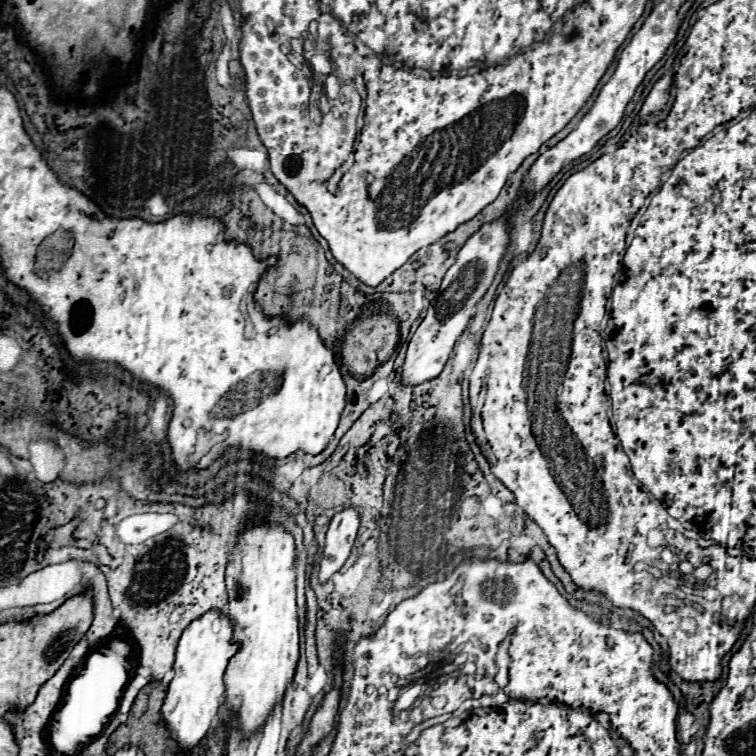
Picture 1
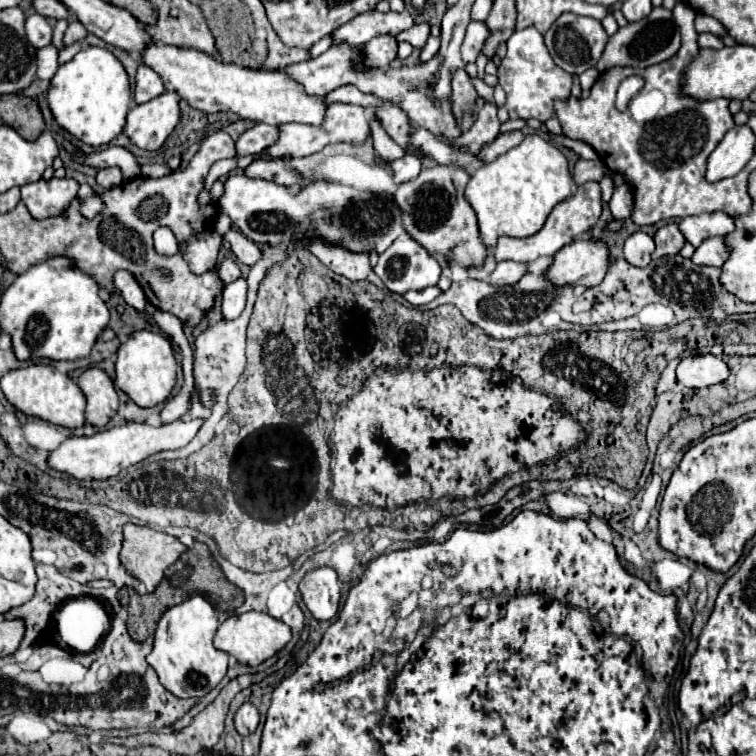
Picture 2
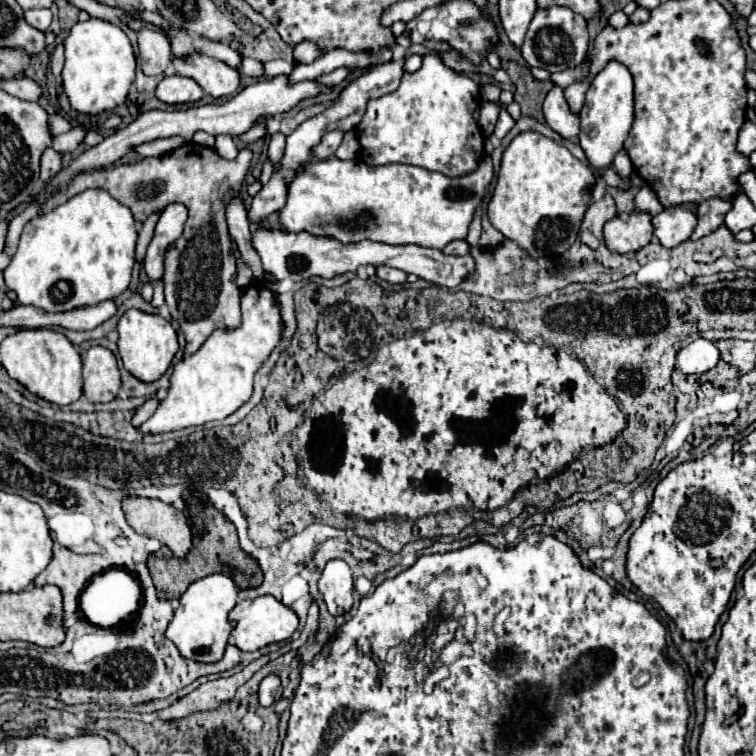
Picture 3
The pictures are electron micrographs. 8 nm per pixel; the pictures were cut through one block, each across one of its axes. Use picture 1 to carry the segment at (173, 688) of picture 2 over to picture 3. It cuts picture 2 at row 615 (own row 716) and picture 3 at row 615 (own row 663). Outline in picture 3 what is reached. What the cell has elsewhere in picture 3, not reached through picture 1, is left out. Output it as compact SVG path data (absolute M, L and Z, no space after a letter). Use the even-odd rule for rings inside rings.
M210 574L196 580L180 596L182 606L176 608L174 618L166 630L166 638L170 638L186 658L192 658L198 662L220 660L228 644L230 632L234 628L232 622L228 620L228 612L236 606L236 596L238 596L238 588L234 580L226 574Z

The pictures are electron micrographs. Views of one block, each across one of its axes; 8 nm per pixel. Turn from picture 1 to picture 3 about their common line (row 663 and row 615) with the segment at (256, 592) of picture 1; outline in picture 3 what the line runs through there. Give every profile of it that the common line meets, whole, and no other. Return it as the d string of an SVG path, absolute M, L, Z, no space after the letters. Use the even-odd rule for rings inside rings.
M258 596L258 598L252 598L252 600L242 600L232 608L228 618L234 622L232 638L234 638L234 644L240 650L258 650L258 648L268 646L272 642L288 640L298 628L296 612L292 608L284 606L274 596Z

